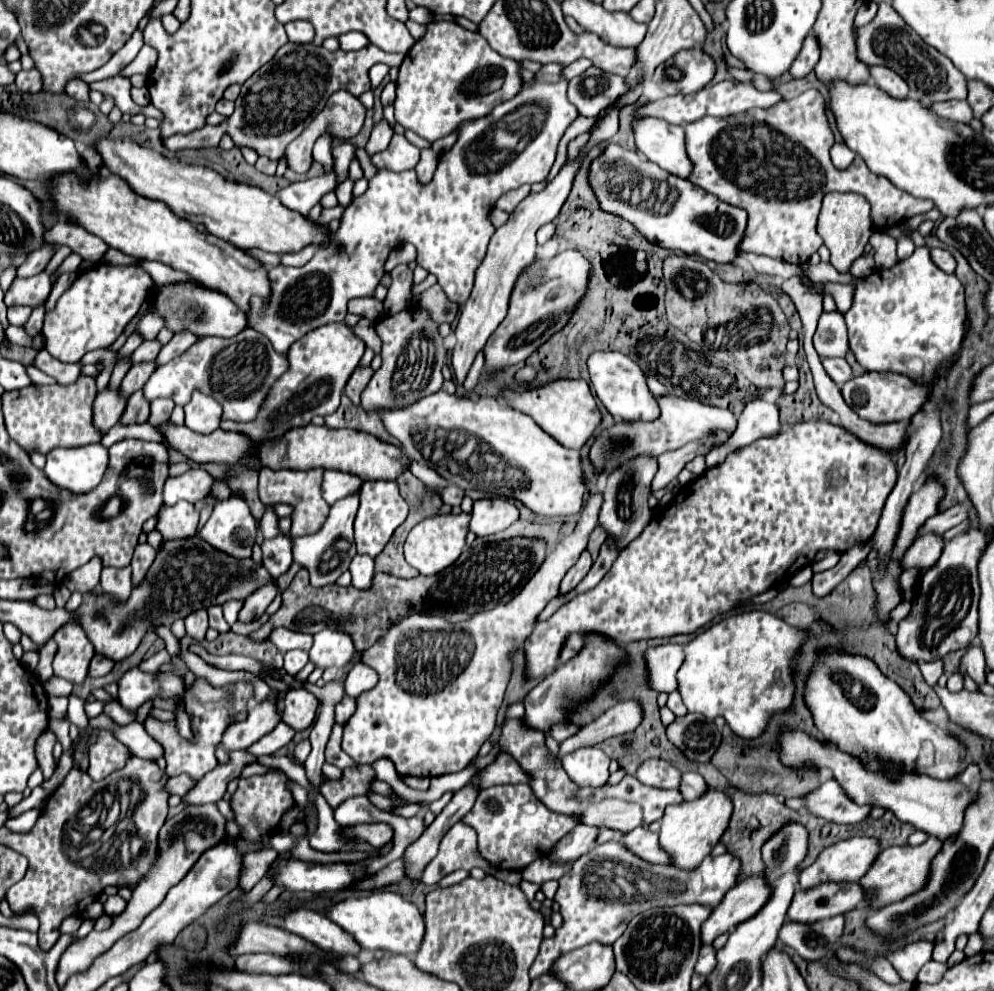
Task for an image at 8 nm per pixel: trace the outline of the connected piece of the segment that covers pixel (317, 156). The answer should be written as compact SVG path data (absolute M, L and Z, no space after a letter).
M324 132L316 144L314 144L314 160L318 160L320 164L324 164L324 168L330 168L330 160L332 160L332 140L334 136L330 132Z

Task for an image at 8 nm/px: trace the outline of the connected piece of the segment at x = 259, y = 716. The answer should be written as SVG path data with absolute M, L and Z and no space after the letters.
M266 700L264 704L252 706L248 720L230 724L222 736L222 746L226 752L232 750L244 750L256 740L260 740L264 734L272 732L272 728L280 722L280 712L274 700Z

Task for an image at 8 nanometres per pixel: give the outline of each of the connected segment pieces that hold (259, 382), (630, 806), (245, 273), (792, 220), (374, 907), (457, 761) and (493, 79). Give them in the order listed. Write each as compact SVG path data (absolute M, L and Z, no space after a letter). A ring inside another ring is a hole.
M246 326L234 338L202 338L192 348L172 360L170 364L158 366L144 384L142 392L148 402L156 398L172 398L178 406L190 402L194 390L212 396L222 406L222 420L252 422L258 418L260 408L272 384L288 370L288 356L278 354L270 340L260 336L254 328Z
M508 720L502 728L500 736L500 748L508 754L512 754L526 772L530 772L536 796L554 812L562 814L578 814L582 812L582 822L594 824L594 826L606 826L614 828L620 834L626 834L638 826L648 826L654 820L660 820L664 814L664 808L668 804L680 804L684 802L680 790L660 790L646 786L638 782L634 776L626 776L616 786L600 786L600 788L580 788L576 786L564 768L560 766L560 760L550 754L544 746L544 734L542 732L530 732L528 728L522 728L522 720Z
M100 170L98 180L88 180L86 184L74 180L74 176L62 176L62 180L56 180L52 192L60 212L102 238L110 248L134 258L158 260L174 270L186 272L192 280L228 296L246 314L252 308L252 296L260 296L264 304L270 302L270 278L262 262L218 236L200 232L192 222L174 216L164 202L138 196L124 178L106 174L104 170Z
M806 90L794 100L782 100L772 108L756 108L738 116L714 118L706 116L704 120L692 122L686 126L686 152L694 160L694 172L688 180L704 188L706 192L718 196L722 202L746 208L748 212L748 230L740 244L742 252L764 254L778 258L790 264L808 262L808 258L822 246L822 238L816 232L822 198L828 192L858 192L870 202L870 218L874 230L890 230L900 222L908 220L914 214L922 214L934 208L930 200L920 200L908 192L894 186L886 176L874 174L866 162L856 156L854 162L840 170L830 160L830 148L834 144L834 132L826 116L826 102L818 90Z
M378 892L366 898L348 898L328 908L326 916L346 928L346 932L350 932L362 948L386 950L390 954L404 954L410 958L414 958L420 950L426 932L424 914L414 902L406 900L398 892Z
M598 492L586 502L582 510L582 518L576 524L574 534L566 536L546 556L538 572L528 580L522 592L508 604L498 604L498 608L480 612L464 624L450 624L448 620L440 616L410 616L406 620L396 622L388 630L388 634L378 640L380 644L370 646L364 652L362 662L366 662L376 672L380 672L380 680L372 690L362 692L356 698L356 712L344 724L342 750L360 764L372 764L376 758L390 756L400 776L432 778L432 776L442 776L442 774L464 770L468 762L478 754L480 746L492 734L496 726L496 712L502 704L504 690L506 690L510 670L512 670L510 652L522 646L524 638L530 636L532 626L536 624L536 616L544 610L544 606L554 596L558 596L564 574L578 560L580 552L586 548L590 532L596 528L600 506L602 506L602 494ZM418 642L442 642L442 650L434 646L426 648L424 644L418 644Z
M446 20L430 22L426 24L426 34L410 48L400 66L400 74L396 80L396 100L394 100L396 120L404 128L426 138L428 142L444 138L452 134L464 120L488 116L500 102L514 98L524 84L520 70L522 70L520 62L500 56L496 50L490 48L486 38L482 38L478 32L470 32L456 22L446 22Z

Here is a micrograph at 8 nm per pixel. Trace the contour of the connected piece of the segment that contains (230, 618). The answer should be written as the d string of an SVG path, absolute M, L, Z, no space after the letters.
M230 600L230 604L226 604L226 606L222 606L222 608L224 608L224 618L226 618L226 622L232 626L232 624L238 620L238 612L240 612L240 608L242 608L242 602Z

